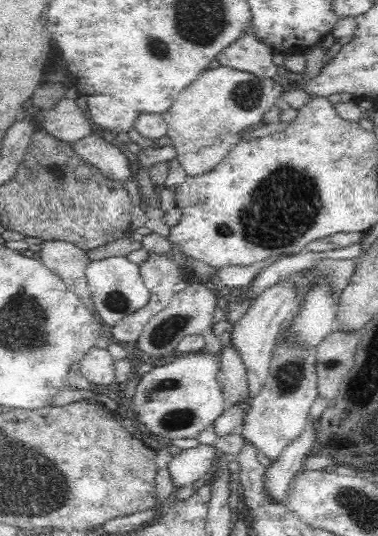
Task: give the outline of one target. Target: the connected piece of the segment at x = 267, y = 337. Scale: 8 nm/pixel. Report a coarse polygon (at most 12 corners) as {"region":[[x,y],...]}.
{"region":[[292,284],[265,289],[226,333],[251,398],[269,376]]}

